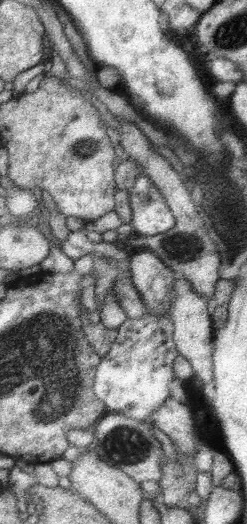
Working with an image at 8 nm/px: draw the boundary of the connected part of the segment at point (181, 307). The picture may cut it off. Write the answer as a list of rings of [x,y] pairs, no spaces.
[[[176,276],[174,282],[174,298],[172,298],[172,308],[170,308],[170,318],[174,326],[174,344],[178,350],[178,356],[186,358],[190,362],[190,368],[194,370],[194,378],[198,384],[212,384],[212,350],[214,350],[214,322],[212,316],[208,316],[208,300],[202,298],[192,290],[192,286],[182,278]]]

